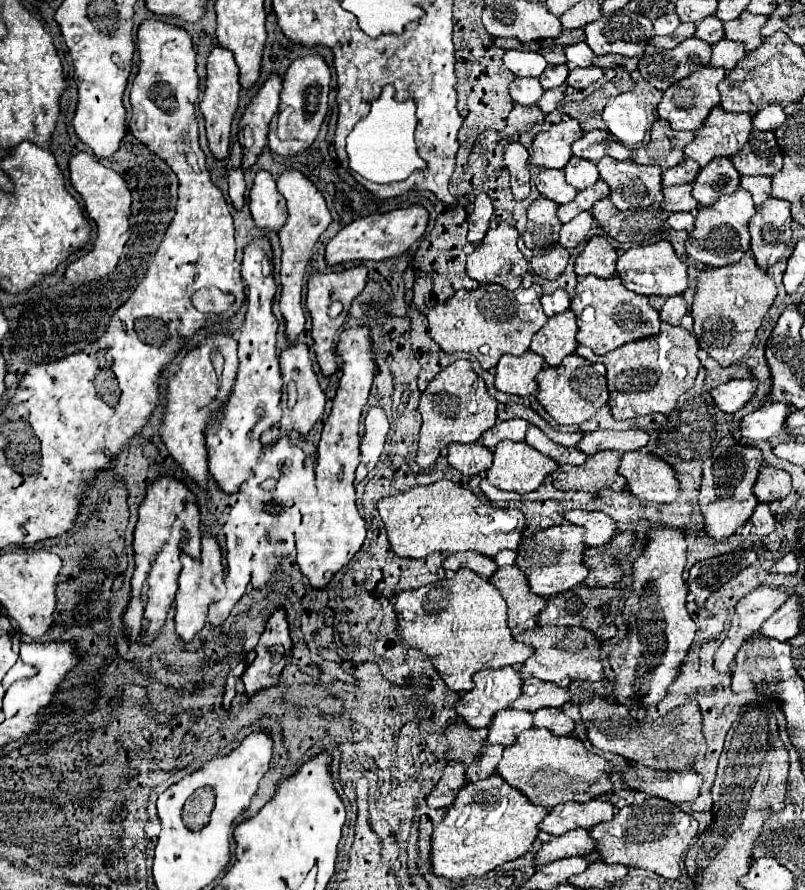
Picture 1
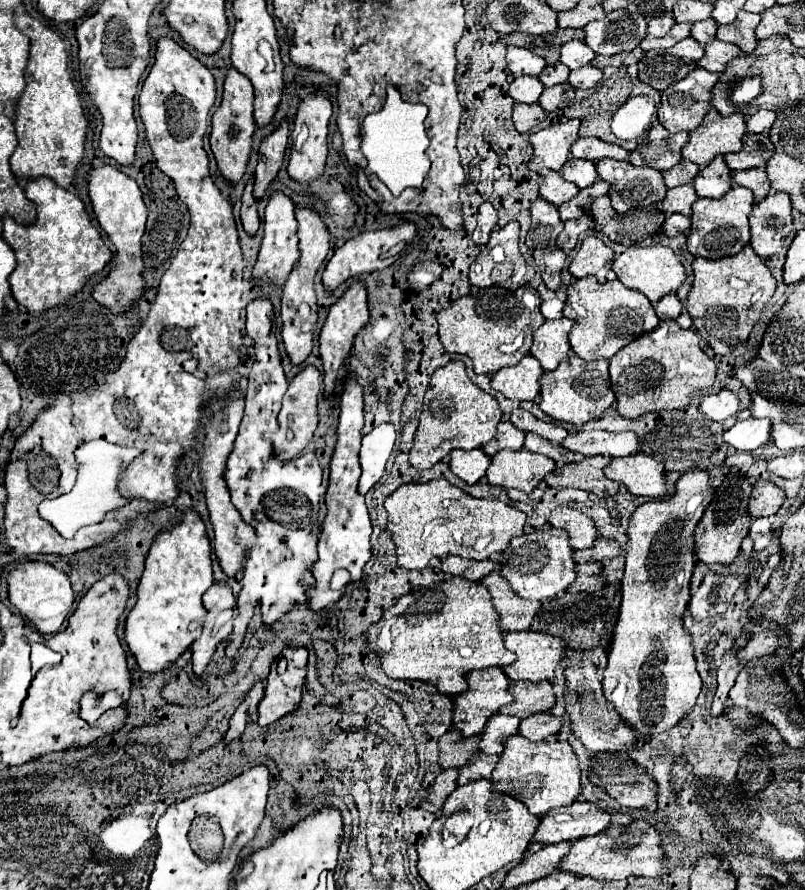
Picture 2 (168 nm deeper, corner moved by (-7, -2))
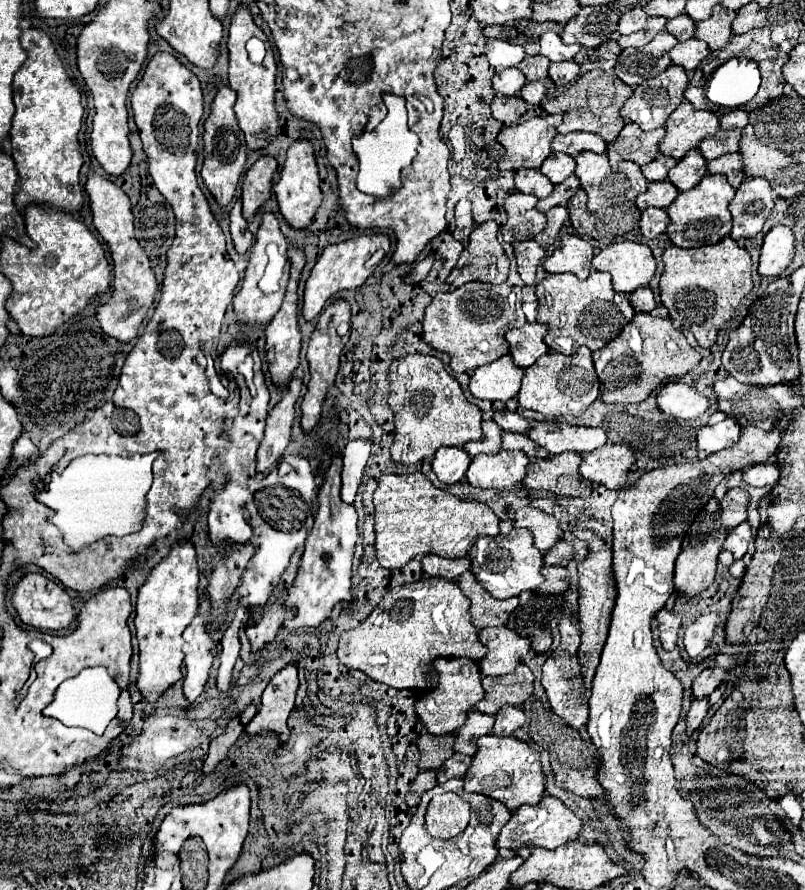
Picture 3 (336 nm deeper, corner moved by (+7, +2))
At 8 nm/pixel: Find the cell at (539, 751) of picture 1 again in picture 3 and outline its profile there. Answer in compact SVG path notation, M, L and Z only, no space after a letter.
M484 735L478 739L478 753L472 757L472 765L464 777L464 789L498 799L510 811L516 811L522 805L536 805L544 797L546 789L540 753L516 737Z

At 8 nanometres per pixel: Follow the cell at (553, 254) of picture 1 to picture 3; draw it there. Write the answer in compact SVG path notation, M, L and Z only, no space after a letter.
M522 241L516 249L514 249L516 261L518 261L518 273L522 277L522 281L526 285L534 285L536 279L536 269L540 265L540 261L544 259L544 249L534 241Z

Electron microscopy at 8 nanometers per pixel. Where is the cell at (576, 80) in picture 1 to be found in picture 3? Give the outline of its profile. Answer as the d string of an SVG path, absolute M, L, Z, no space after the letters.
M572 59L550 65L550 79L556 85L568 85L568 83L576 81L578 75L580 75L580 65L576 61L572 61Z

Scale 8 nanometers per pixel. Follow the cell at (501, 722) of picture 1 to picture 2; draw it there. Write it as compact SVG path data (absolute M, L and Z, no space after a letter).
M494 713L482 733L482 741L478 743L478 749L486 755L500 755L502 753L502 743L512 737L518 731L518 717L508 717Z

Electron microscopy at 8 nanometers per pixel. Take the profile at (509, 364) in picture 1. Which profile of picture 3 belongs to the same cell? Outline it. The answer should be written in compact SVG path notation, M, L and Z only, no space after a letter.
M504 355L492 363L482 365L470 377L470 393L478 399L508 401L518 395L522 369L514 365L510 355Z

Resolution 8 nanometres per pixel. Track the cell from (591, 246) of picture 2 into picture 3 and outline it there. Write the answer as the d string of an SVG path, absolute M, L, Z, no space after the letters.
M562 235L560 247L546 259L544 269L548 273L574 273L580 279L590 275L590 261L594 247L578 235Z

